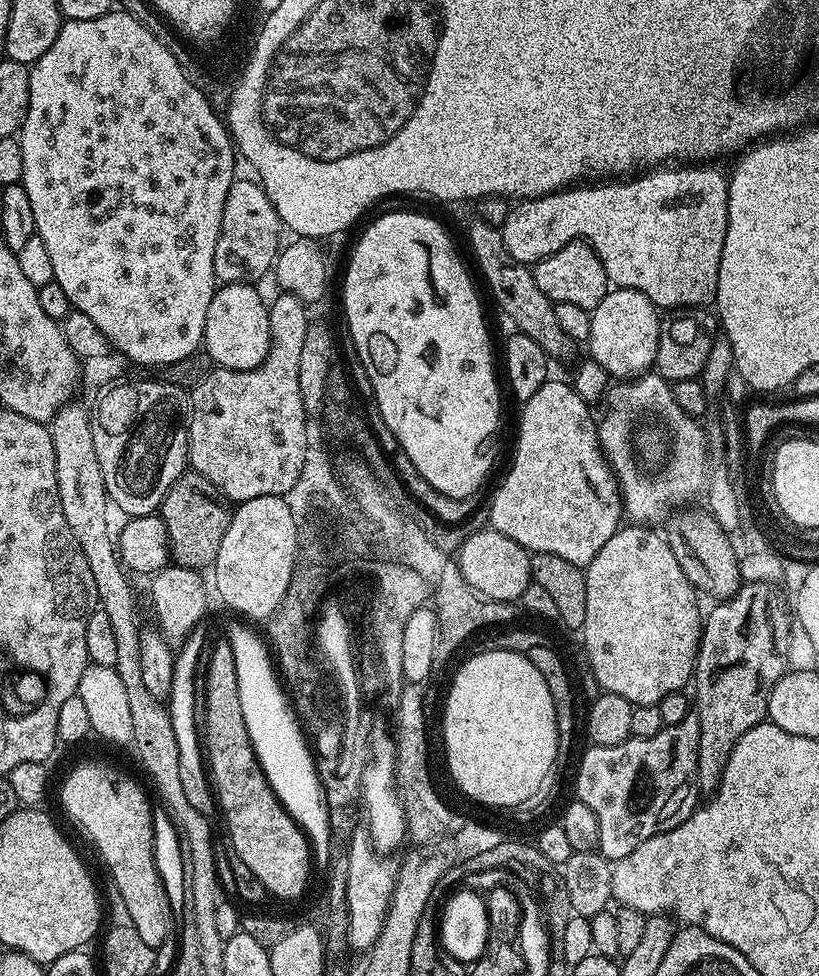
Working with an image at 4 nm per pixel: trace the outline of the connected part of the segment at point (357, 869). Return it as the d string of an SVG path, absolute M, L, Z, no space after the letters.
M353 835L352 845L346 851L350 862L349 882L346 887L346 902L348 903L347 943L356 948L371 949L375 944L382 924L392 905L392 891L396 885L396 868L392 860L382 858L374 851L367 835Z

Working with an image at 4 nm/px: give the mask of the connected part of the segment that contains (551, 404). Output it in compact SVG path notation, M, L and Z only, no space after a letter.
M555 378L545 380L532 397L523 401L521 408L524 409L520 412L516 457L500 489L492 496L492 505L488 508L490 526L506 534L506 538L514 538L514 542L530 554L558 554L558 558L566 558L566 562L586 566L622 524L620 488L604 461L593 409L572 389L571 383L564 381L563 384Z

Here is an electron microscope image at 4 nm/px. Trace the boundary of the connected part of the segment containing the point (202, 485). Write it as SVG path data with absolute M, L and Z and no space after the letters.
M191 470L182 473L174 486L170 486L158 509L166 526L171 563L178 568L211 569L218 558L218 546L222 546L233 511L233 505L209 480L202 478L202 474Z

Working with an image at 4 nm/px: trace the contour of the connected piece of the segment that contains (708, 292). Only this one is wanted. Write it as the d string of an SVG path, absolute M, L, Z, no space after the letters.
M657 166L635 178L624 178L619 182L584 182L579 186L564 188L560 192L552 192L548 196L539 196L533 200L520 200L511 205L508 217L502 225L506 247L518 262L531 266L550 255L554 251L554 246L561 248L575 240L583 240L585 244L591 246L594 254L598 254L602 262L602 270L606 270L608 275L609 285L638 290L646 294L646 298L650 298L650 302L654 302L661 310L691 310L711 305L716 299L718 262L722 258L722 242L726 242L726 226L728 225L728 176L712 167L716 166Z

